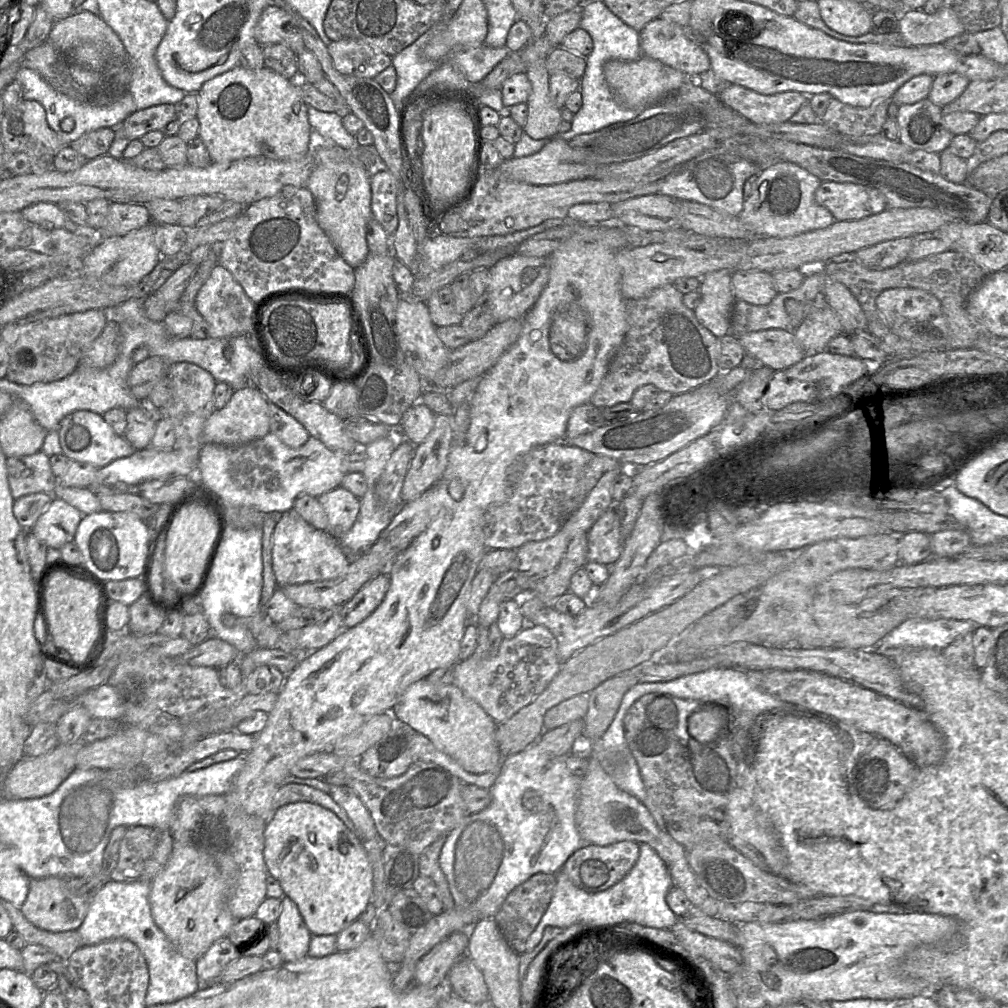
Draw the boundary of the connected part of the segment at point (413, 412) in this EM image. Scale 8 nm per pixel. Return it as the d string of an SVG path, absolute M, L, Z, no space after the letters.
M418 401L403 413L399 427L409 442L418 445L432 430L434 416L425 404Z

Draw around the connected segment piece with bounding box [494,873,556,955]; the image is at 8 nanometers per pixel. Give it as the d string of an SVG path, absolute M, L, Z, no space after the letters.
M536 873L512 890L494 917L503 937L519 955L526 950L526 942L545 913L556 885L555 874Z

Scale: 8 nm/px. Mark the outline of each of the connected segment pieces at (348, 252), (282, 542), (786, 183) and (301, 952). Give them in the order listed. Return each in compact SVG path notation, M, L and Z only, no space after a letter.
M358 157L334 164L319 164L311 172L306 188L316 203L319 226L330 239L340 256L353 268L360 266L369 256L366 228L372 218L371 186L372 171Z
M293 509L282 513L276 522L272 535L272 569L278 587L328 581L344 574L350 565L350 560L335 538L331 532L311 526Z
M776 161L758 174L752 193L743 203L739 218L751 234L759 238L787 238L827 228L836 220L814 199L815 191L821 183L819 178L792 162Z
M285 895L281 899L277 923L280 932L277 951L284 962L294 962L307 956L312 934L304 923L296 903Z

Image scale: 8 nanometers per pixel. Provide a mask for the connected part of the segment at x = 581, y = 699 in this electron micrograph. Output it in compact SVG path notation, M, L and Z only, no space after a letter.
M576 695L560 702L545 713L543 729L552 731L574 720L584 720L587 711L587 697Z

